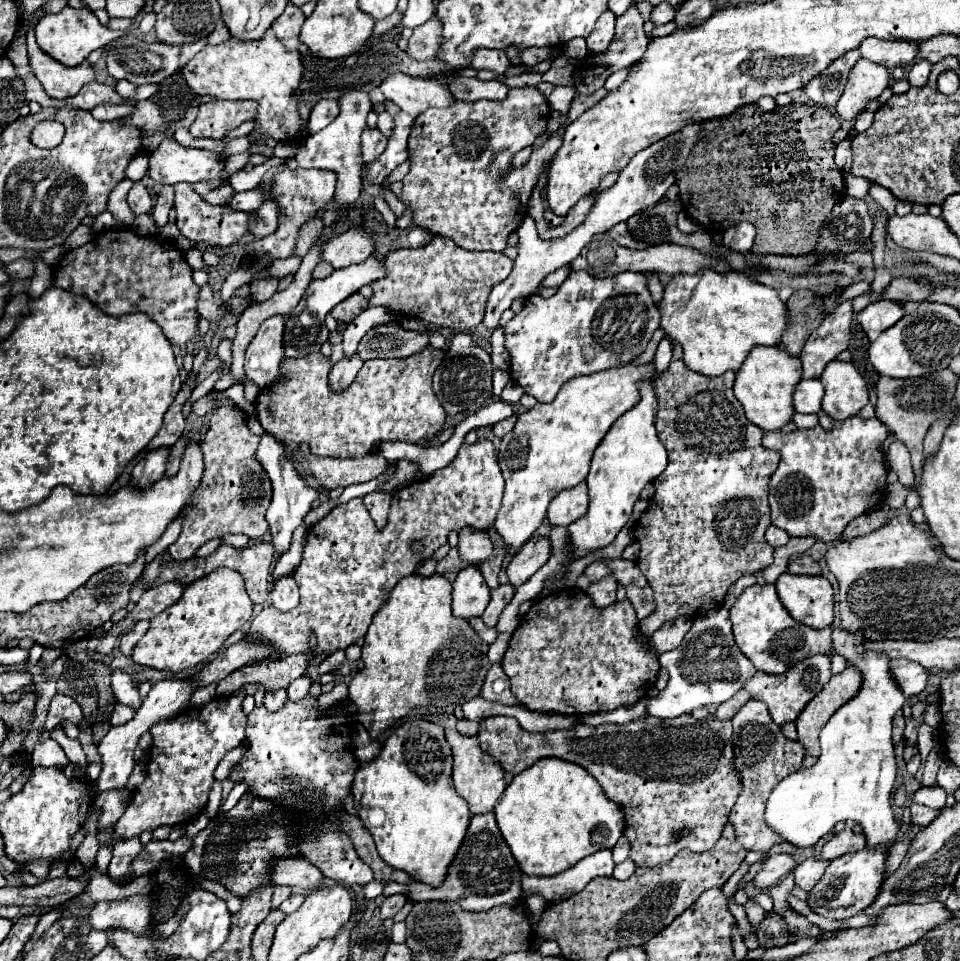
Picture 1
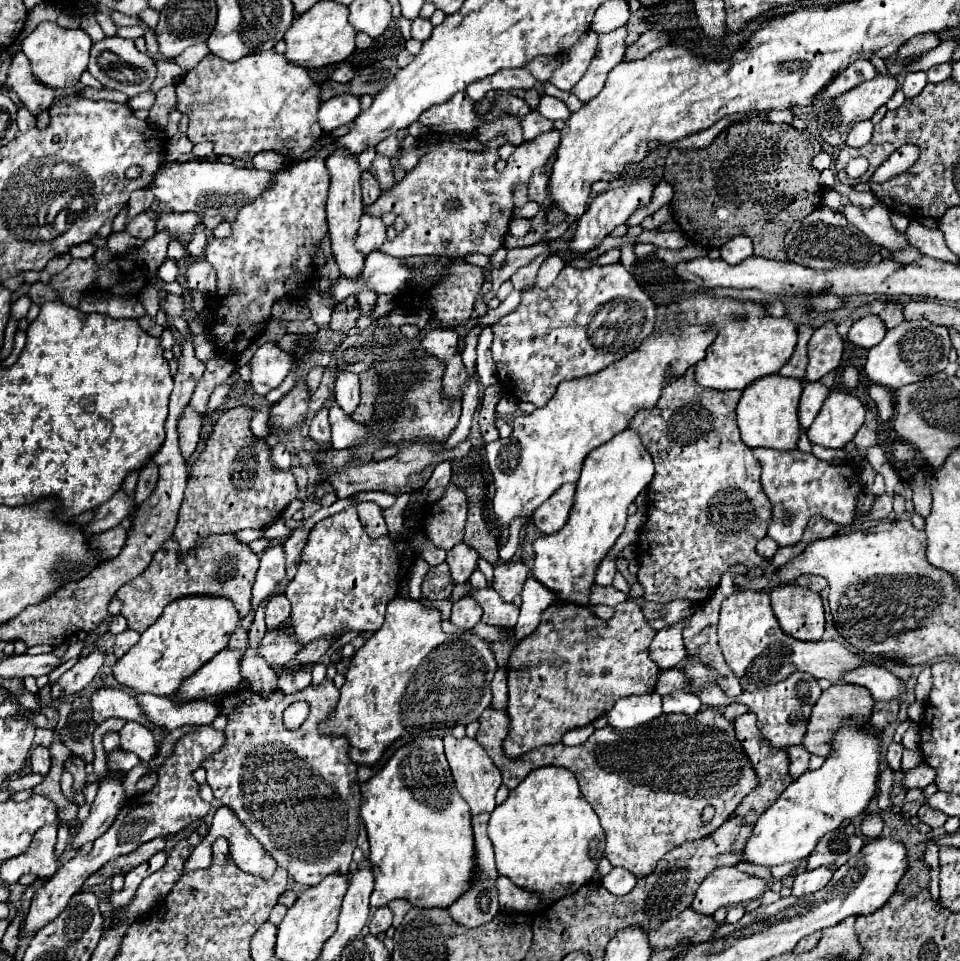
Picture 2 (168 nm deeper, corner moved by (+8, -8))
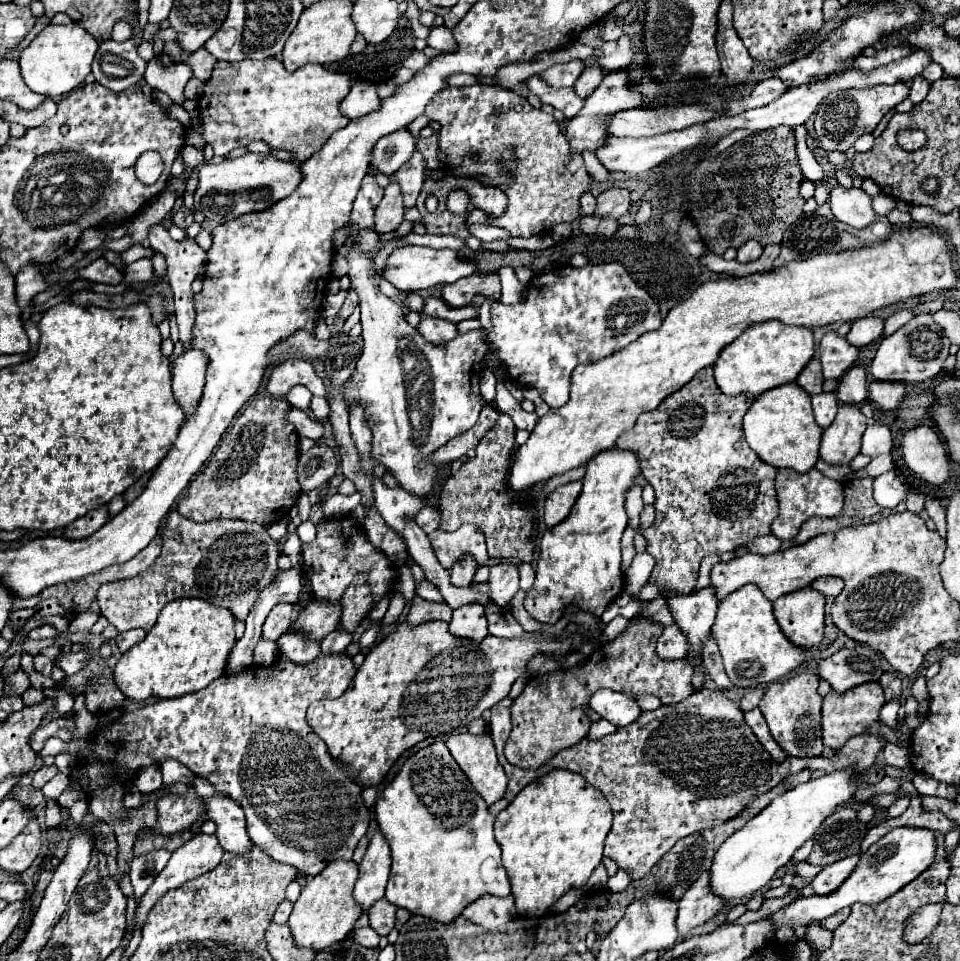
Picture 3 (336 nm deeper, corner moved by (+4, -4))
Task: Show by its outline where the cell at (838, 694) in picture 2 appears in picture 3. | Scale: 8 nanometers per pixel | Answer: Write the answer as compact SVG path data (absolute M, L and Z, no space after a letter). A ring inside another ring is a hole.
M878 682L860 684L860 688L850 688L844 694L830 692L822 702L822 740L824 740L824 746L828 746L832 750L840 750L850 738L868 732L868 734L879 734L888 742L898 744L903 748L910 748L910 735L906 735L900 740L896 731L880 722L880 708L884 706L884 702L886 702L884 690Z

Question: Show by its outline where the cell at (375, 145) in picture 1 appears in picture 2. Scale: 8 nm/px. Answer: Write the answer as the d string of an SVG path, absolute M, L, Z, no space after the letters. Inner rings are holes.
M376 154L374 162L370 166L370 172L376 176L382 190L388 190L388 188L394 186L394 174L390 172L390 158L384 158L384 156Z

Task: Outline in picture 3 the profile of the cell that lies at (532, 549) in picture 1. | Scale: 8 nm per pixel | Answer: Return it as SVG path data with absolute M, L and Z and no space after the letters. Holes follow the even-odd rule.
M508 562L492 566L488 586L490 586L490 598L504 608L518 592L518 566Z

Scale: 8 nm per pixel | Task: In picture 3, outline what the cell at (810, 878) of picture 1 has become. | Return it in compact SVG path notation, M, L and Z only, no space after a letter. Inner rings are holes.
M848 856L844 860L838 860L834 864L828 864L814 880L812 880L812 888L816 890L816 894L826 896L828 892L834 892L836 888L840 888L840 884L852 874L852 870L856 868L860 856Z

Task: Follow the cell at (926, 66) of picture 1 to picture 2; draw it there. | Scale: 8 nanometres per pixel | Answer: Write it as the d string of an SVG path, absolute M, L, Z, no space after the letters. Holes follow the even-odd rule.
M908 72L902 84L902 90L906 98L914 98L922 92L924 86L926 86L926 72Z

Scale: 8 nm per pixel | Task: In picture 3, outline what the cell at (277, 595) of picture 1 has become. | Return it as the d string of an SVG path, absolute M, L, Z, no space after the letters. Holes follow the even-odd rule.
M278 604L276 608L272 608L272 612L268 614L264 628L262 628L262 640L276 642L290 628L290 624L292 624L290 616L292 616L290 604Z

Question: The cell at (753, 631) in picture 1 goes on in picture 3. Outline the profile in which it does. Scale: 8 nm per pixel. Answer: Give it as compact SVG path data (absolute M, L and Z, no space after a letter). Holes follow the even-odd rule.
M746 584L720 600L716 622L712 626L712 638L720 648L726 676L736 688L756 688L784 678L806 660L804 650L788 642L782 634L772 612L772 602L756 584Z

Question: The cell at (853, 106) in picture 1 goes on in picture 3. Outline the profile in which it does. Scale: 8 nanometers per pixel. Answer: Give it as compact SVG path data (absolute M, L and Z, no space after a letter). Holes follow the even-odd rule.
M896 82L896 84L880 84L868 90L848 90L848 92L834 92L832 96L828 96L828 100L824 100L824 104L820 104L816 116L814 116L814 130L816 130L816 142L822 150L832 152L846 152L854 146L856 138L860 138L862 134L874 132L874 128L878 126L878 122L884 118L884 114L888 110L892 110L896 104L900 104L904 98L908 98L910 88L904 82Z

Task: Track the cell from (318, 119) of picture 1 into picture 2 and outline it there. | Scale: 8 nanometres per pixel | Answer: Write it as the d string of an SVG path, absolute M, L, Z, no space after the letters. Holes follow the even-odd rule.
M334 96L322 102L318 110L318 124L324 132L332 132L338 126L352 122L360 114L360 98L358 96Z

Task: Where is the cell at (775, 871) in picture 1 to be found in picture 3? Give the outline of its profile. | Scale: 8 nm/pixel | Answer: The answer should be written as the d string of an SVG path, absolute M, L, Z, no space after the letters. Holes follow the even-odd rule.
M702 872L696 882L692 882L692 886L688 886L686 894L680 898L680 908L678 908L678 916L676 916L676 930L680 934L704 924L706 920L710 920L712 916L718 914L718 910L722 910L724 900L714 896L708 890L708 874Z

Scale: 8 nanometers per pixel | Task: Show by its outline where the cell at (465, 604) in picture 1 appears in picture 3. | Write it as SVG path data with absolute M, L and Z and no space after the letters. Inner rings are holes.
M468 604L468 606L456 608L452 612L450 632L458 638L470 638L476 642L484 640L488 636L484 608L480 604Z

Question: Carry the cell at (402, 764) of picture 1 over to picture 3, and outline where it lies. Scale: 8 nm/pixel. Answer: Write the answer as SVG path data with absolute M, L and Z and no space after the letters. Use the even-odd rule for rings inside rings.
M436 740L432 746L426 746L406 760L400 774L376 800L374 812L392 852L386 898L396 908L428 916L440 924L450 924L468 904L476 902L478 896L510 894L510 880L500 862L500 846L494 840L494 816L488 812L488 804L466 776L462 782L462 770L442 740Z

